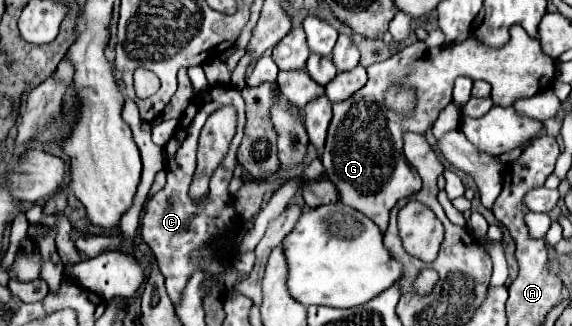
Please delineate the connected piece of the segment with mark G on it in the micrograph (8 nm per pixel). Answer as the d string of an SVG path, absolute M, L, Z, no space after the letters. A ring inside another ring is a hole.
M516 24L510 28L510 40L500 48L484 46L484 42L480 42L474 36L470 36L462 44L442 46L442 48L426 48L424 42L418 40L418 42L406 46L404 50L400 50L398 54L390 56L388 60L368 66L366 70L368 70L366 86L360 88L356 94L352 94L352 98L346 98L344 102L334 104L334 118L332 118L330 128L328 128L328 140L324 146L322 164L326 168L326 176L336 184L336 188L340 192L340 200L344 204L354 206L356 210L364 212L384 232L388 226L388 214L390 214L392 206L400 198L408 198L414 192L418 192L422 186L422 180L414 176L412 168L408 166L408 162L402 154L402 134L408 130L424 134L426 128L434 124L440 110L452 102L452 88L454 88L456 78L468 76L472 80L486 80L492 86L494 104L512 106L512 102L516 98L528 98L528 96L538 94L540 90L552 88L554 78L556 78L556 60L550 56L544 56L538 38L528 36L528 32ZM392 84L406 84L414 90L416 106L414 106L412 114L402 116L402 114L396 114L394 110L388 110L388 106L384 106L384 94Z

